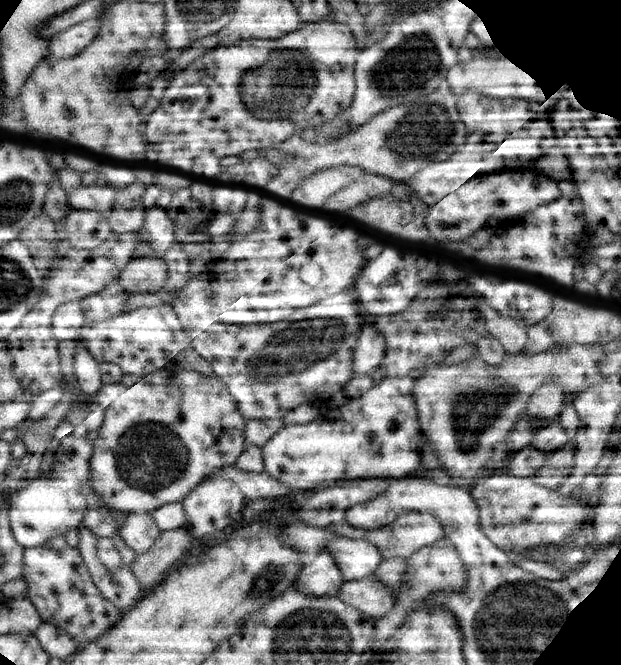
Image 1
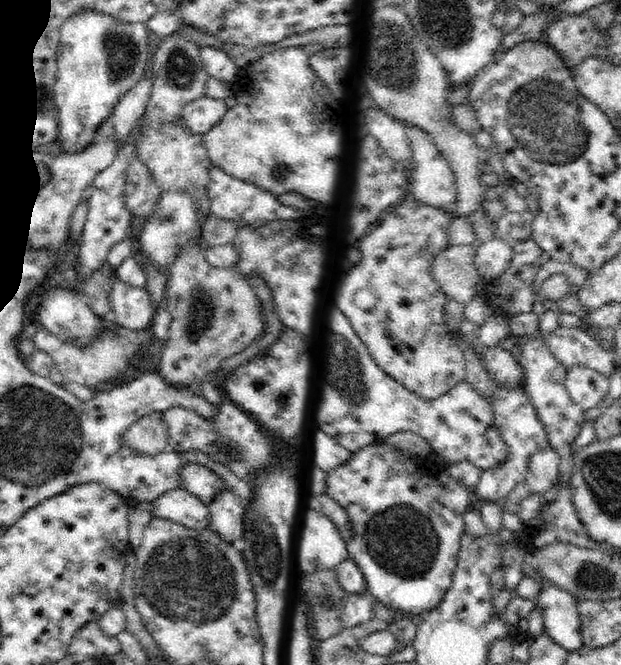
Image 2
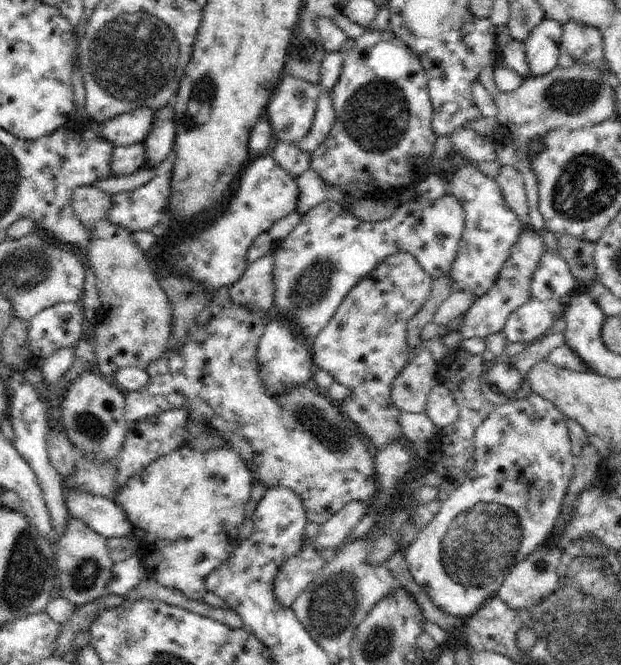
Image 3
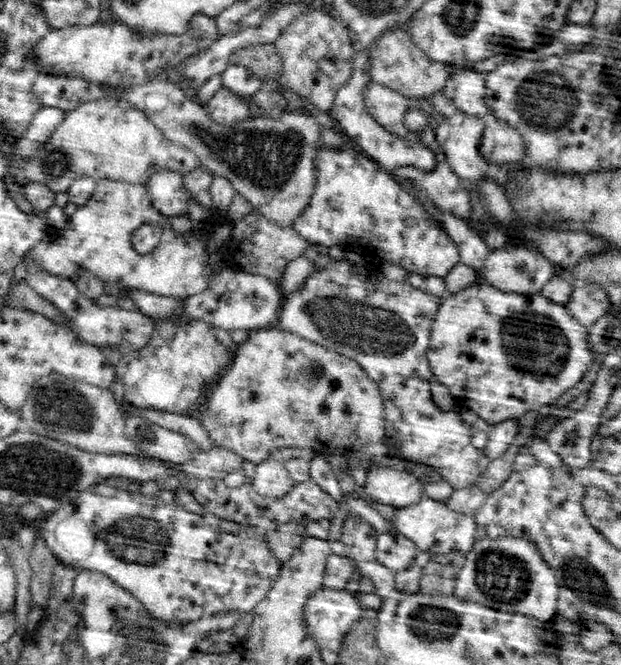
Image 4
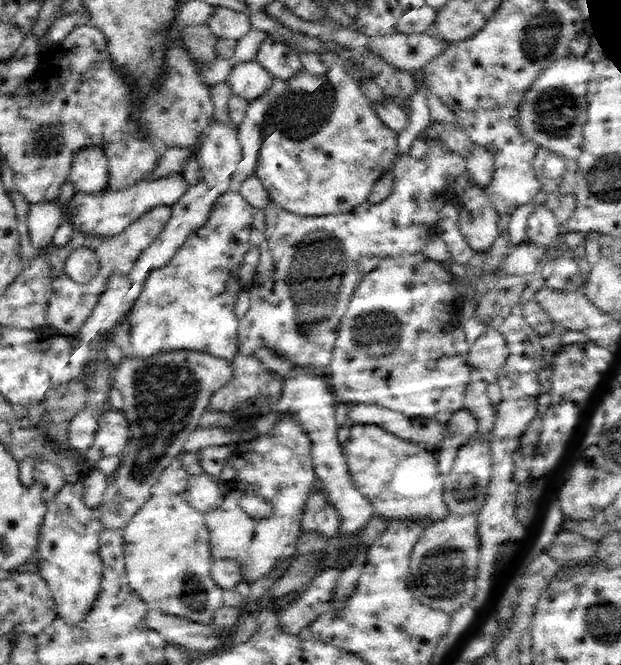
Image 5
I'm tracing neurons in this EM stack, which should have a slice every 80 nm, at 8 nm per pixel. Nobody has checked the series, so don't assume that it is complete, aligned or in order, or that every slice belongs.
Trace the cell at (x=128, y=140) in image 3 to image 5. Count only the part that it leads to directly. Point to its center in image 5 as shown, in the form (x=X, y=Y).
(x=45, y=219)

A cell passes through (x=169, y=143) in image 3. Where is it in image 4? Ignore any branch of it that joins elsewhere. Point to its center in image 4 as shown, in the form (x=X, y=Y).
(x=501, y=143)

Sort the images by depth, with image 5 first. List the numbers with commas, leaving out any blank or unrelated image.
5, 4, 1, 2, 3

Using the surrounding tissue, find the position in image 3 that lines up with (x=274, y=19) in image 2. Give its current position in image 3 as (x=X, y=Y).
(x=171, y=623)

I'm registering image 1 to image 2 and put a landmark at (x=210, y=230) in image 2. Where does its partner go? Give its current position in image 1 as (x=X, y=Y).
(x=520, y=345)

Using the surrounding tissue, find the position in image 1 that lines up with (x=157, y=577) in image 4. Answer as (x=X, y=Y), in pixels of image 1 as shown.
(x=240, y=71)

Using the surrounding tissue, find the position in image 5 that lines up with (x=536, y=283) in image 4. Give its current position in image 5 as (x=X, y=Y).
(x=229, y=126)

